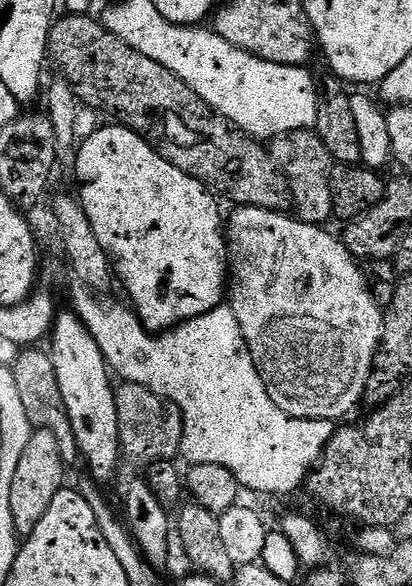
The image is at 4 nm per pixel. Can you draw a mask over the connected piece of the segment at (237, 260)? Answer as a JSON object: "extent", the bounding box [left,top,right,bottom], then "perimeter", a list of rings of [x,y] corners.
{"extent":[226,206,384,420],"perimeter":[[[236,206],[232,219],[226,222],[226,245],[230,263],[230,305],[234,316],[238,316],[238,324],[242,328],[242,336],[252,353],[254,364],[268,388],[270,400],[282,408],[289,418],[318,418],[321,420],[337,420],[344,418],[356,405],[361,405],[364,389],[372,371],[372,361],[376,358],[376,349],[380,346],[380,337],[384,334],[384,310],[374,304],[374,296],[368,291],[368,279],[365,271],[358,267],[357,259],[352,257],[339,237],[331,238],[319,225],[301,222],[295,216],[278,210],[254,208],[253,206]]]}

